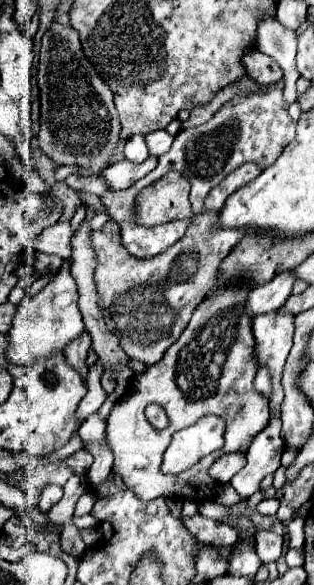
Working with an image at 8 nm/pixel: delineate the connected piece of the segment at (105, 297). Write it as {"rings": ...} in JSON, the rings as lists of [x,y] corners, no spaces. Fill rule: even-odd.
{"rings":[[[204,211],[194,217],[186,235],[156,255],[158,261],[156,257],[132,257],[122,245],[120,227],[114,221],[108,221],[100,231],[94,231],[94,249],[98,259],[94,279],[100,295],[100,309],[108,329],[120,337],[120,345],[130,359],[144,361],[146,365],[162,359],[164,351],[186,329],[192,311],[212,291],[212,287],[218,285],[220,263],[246,235],[244,227],[218,227],[218,215],[220,211]],[[154,263],[158,263],[158,273],[154,273]]]}

